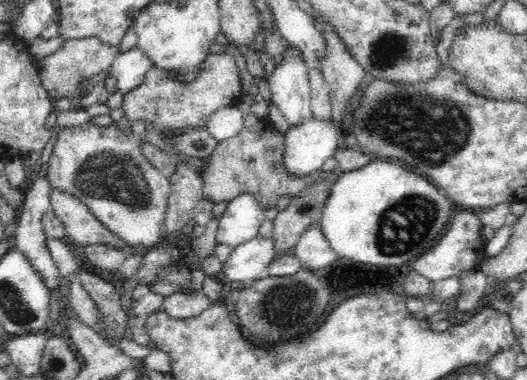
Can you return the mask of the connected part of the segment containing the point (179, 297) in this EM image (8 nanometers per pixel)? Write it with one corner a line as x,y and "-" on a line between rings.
202,290
191,294
183,294
180,291
166,296
163,299
161,310
163,310
171,318
186,320
193,318
204,312
211,302
211,299

